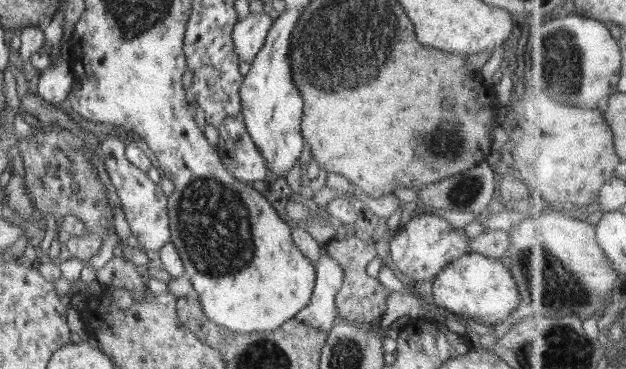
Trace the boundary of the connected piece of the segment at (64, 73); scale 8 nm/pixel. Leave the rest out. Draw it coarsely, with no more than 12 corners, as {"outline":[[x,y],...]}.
{"outline":[[67,59],[39,76],[38,93],[59,105],[76,82]]}

